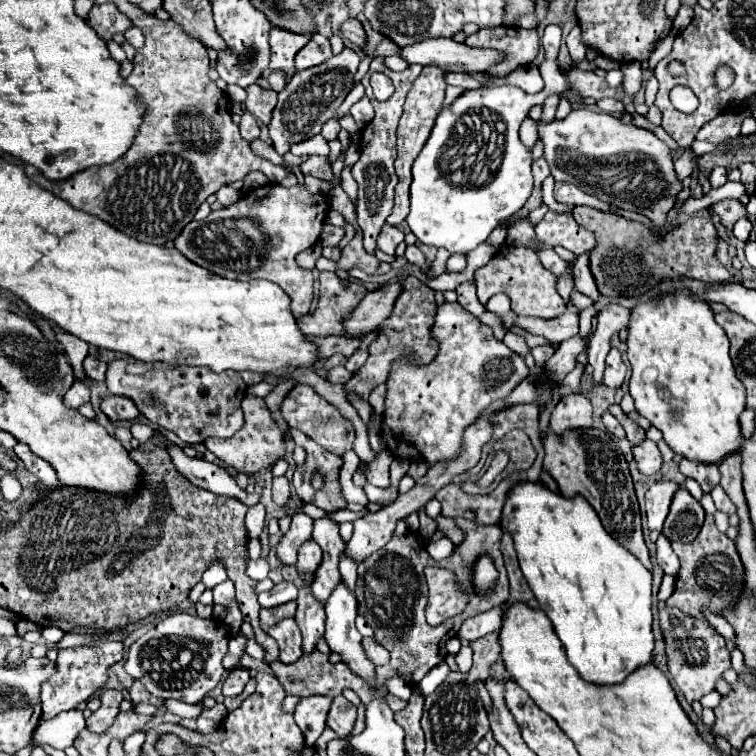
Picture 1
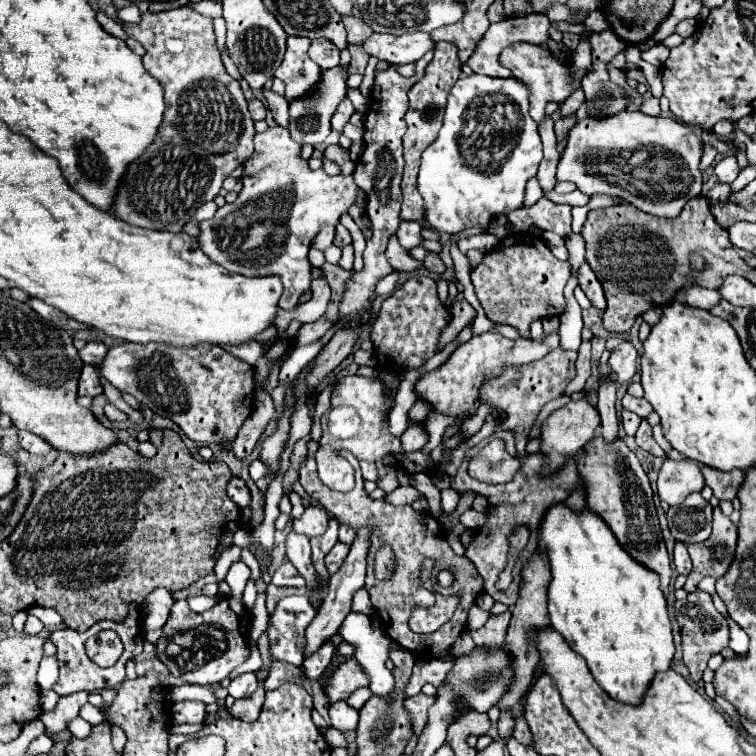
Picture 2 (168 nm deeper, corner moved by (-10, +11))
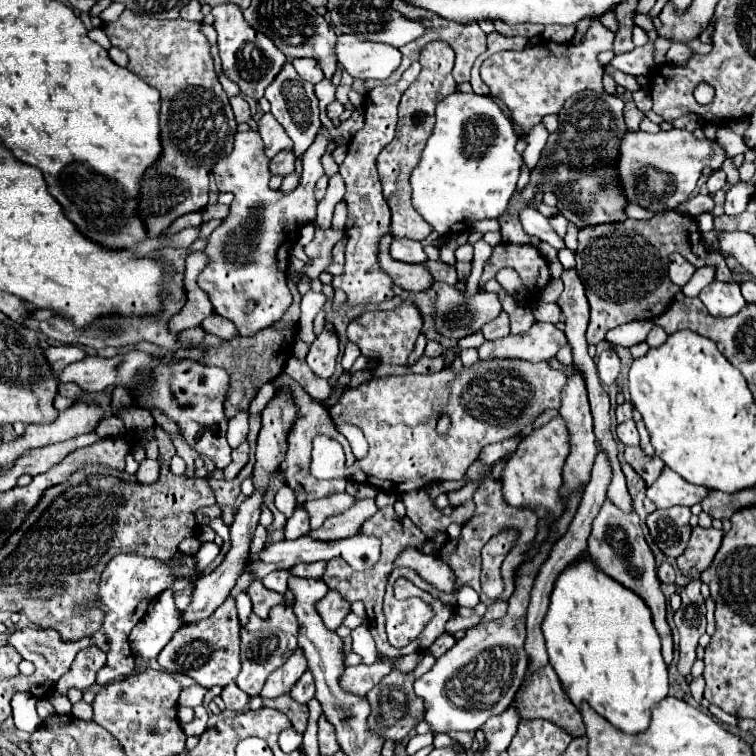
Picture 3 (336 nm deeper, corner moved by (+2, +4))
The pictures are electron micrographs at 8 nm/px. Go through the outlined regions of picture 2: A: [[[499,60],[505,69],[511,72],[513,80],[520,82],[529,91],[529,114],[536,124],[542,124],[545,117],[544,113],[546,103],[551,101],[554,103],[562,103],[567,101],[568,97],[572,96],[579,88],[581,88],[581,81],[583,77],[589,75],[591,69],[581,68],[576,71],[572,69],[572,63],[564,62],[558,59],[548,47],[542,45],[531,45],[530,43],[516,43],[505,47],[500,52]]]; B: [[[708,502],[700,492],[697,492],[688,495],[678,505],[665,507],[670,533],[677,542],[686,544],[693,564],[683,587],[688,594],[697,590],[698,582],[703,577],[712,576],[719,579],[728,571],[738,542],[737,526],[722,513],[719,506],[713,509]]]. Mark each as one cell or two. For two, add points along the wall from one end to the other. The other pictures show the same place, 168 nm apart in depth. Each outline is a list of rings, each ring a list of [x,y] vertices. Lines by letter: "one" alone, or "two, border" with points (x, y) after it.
A: one
B: two, border (713, 509), (712, 526), (709, 536), (702, 542), (691, 542), (686, 545)

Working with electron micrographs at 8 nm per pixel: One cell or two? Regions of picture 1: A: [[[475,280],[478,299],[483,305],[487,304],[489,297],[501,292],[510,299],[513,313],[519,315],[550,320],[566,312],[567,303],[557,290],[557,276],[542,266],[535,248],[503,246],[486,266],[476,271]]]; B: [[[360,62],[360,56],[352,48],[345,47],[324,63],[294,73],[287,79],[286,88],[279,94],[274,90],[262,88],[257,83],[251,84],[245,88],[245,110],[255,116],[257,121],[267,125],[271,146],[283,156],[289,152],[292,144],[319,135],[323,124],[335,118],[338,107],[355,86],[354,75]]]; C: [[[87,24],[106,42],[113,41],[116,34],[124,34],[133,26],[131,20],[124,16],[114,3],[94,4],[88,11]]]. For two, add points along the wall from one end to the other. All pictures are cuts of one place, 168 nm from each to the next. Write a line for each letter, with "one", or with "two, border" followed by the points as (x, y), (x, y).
A: one
B: two, border (278, 94), (273, 109), (267, 124)
C: one

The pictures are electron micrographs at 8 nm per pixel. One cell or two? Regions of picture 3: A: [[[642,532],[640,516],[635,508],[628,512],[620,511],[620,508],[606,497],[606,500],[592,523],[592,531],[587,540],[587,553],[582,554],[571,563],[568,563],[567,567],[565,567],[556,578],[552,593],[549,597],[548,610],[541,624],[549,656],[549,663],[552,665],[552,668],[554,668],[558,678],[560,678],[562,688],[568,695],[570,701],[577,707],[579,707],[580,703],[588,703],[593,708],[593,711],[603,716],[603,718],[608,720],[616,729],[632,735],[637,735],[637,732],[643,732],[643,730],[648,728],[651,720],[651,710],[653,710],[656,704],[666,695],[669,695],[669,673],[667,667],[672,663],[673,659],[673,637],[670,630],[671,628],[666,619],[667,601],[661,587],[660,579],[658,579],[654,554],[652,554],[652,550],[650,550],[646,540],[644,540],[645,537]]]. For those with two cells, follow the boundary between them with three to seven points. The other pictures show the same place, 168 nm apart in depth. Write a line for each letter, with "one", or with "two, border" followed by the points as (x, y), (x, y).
A: two, border (587, 552), (607, 575), (629, 587), (645, 603), (660, 638), (661, 656), (667, 665)

